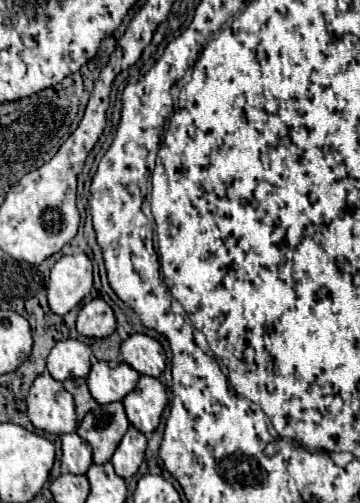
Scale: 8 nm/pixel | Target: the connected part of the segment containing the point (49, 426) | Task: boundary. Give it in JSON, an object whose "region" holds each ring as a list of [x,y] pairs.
{"region":[[[48,371],[36,377],[30,387],[28,419],[40,431],[64,435],[76,429],[76,411],[72,395],[62,387],[60,381],[52,379]]]}

